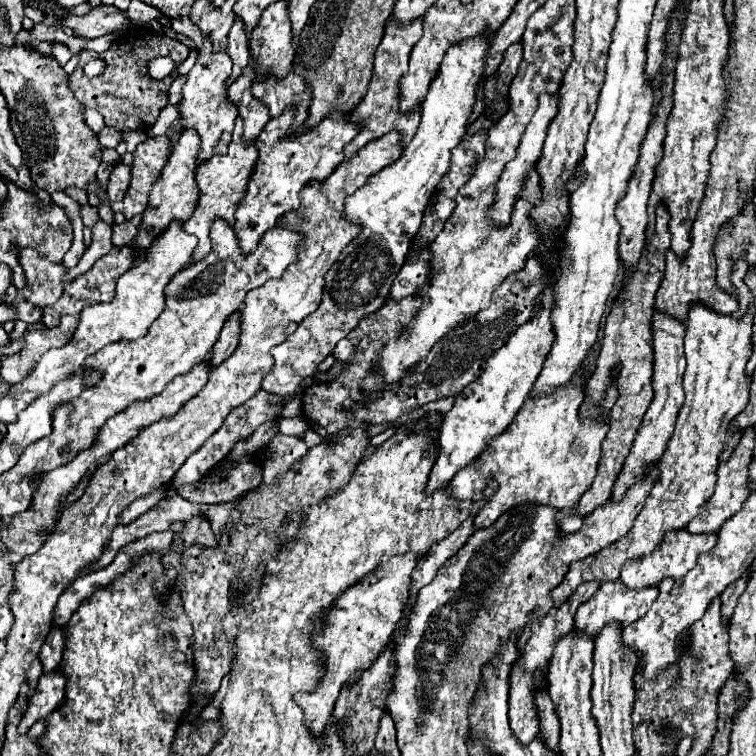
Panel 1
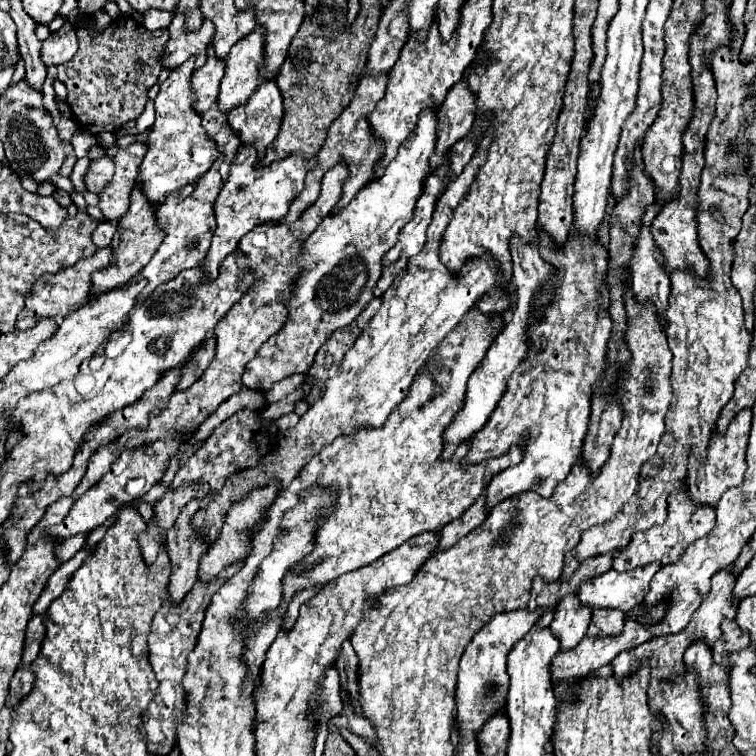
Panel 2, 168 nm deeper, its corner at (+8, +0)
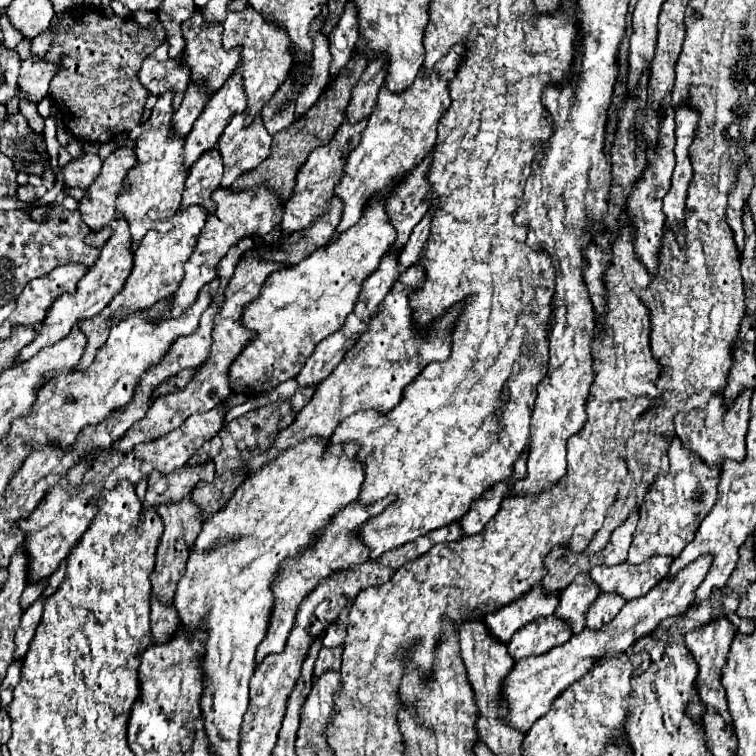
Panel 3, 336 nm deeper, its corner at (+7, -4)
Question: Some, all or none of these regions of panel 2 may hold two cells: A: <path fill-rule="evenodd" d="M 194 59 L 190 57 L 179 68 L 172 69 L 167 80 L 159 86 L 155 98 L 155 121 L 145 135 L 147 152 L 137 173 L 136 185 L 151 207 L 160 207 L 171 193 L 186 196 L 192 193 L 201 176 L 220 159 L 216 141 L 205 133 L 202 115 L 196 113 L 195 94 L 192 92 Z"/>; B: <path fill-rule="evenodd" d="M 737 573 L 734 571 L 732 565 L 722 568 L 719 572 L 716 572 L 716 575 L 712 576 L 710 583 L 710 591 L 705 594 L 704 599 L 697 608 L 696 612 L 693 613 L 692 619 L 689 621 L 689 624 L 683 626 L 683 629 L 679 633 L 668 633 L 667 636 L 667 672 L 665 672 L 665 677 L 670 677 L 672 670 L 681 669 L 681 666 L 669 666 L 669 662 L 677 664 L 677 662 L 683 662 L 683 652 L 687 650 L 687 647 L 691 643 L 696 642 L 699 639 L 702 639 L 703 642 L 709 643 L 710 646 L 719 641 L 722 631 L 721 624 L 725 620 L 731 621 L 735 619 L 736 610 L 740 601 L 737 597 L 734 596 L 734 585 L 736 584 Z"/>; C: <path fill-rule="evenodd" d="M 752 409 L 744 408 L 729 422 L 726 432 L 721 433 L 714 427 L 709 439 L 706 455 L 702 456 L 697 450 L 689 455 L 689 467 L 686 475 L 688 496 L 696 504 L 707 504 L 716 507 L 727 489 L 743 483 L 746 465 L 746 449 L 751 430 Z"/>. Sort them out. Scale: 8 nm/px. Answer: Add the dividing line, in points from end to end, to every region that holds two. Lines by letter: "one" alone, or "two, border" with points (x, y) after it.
A: one
B: one
C: one

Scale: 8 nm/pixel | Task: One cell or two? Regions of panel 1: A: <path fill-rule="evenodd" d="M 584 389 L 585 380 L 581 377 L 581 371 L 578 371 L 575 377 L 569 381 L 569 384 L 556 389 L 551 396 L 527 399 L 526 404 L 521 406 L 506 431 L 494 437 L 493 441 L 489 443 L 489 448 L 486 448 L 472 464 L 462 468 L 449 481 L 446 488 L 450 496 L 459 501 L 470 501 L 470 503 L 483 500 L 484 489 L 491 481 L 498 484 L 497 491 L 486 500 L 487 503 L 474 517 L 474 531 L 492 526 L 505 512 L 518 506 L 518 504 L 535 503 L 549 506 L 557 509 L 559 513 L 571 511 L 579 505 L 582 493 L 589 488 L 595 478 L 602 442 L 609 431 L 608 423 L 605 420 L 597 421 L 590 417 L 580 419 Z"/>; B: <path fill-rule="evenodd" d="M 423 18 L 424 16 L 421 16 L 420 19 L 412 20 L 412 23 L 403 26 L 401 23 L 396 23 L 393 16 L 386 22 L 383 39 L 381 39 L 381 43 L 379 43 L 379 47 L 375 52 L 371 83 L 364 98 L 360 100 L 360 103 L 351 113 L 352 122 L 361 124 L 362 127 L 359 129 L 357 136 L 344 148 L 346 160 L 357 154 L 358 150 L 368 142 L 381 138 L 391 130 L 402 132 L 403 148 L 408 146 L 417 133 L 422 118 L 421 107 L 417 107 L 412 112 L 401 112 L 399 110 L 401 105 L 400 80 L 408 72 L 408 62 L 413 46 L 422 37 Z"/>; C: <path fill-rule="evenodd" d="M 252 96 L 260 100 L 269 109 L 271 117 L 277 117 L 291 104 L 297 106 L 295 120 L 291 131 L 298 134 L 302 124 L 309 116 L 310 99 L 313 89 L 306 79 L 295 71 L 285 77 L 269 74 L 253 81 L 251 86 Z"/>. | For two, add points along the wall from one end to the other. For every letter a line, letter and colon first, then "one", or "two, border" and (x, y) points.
A: one
B: one
C: one

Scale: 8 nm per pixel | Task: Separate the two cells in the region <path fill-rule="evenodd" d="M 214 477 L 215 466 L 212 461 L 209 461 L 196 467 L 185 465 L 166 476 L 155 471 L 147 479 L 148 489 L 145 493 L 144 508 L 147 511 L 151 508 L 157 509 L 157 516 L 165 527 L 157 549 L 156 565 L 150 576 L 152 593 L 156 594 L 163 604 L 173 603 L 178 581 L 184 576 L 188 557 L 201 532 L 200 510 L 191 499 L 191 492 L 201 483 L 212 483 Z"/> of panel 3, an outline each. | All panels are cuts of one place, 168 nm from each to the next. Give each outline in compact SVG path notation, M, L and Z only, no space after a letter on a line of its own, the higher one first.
M212 461L196 467L185 465L177 471L164 476L155 471L147 479L144 508L158 509L161 505L175 504L191 495L197 485L212 483L215 477L215 466Z
M188 495L178 503L158 507L157 516L162 520L165 530L158 545L156 565L150 576L150 581L152 593L156 594L163 604L171 604L173 603L178 581L181 580L186 571L188 557L192 553L198 535L200 535L202 528L201 515L200 510L191 499L191 495Z

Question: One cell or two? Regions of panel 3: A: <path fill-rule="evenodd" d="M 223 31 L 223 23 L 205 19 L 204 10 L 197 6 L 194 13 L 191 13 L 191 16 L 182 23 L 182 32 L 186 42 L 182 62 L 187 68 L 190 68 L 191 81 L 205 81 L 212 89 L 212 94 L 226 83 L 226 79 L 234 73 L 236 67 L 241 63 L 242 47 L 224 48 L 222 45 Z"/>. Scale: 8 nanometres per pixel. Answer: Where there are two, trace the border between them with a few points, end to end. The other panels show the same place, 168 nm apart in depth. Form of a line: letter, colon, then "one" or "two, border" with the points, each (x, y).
A: one

